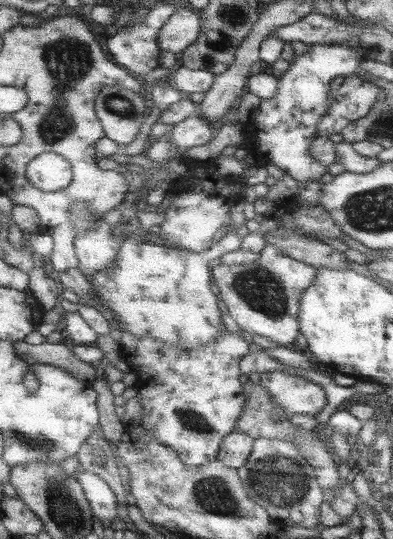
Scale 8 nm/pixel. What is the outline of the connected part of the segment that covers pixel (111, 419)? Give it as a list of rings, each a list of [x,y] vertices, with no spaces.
[[[100,376],[98,380],[92,382],[94,392],[98,392],[98,408],[100,408],[100,428],[104,430],[106,440],[110,440],[114,446],[118,446],[118,442],[122,442],[124,434],[126,434],[126,424],[122,420],[122,416],[116,414],[116,404],[114,404],[114,394],[110,390],[112,382],[108,382],[104,376]]]

